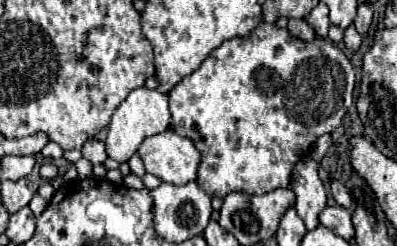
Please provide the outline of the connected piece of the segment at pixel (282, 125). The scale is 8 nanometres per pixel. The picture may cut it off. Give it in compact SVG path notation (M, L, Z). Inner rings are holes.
M262 20L250 36L226 40L214 50L212 58L204 60L198 70L182 78L170 90L170 128L180 136L190 138L202 152L198 186L208 196L224 198L234 190L266 194L276 188L288 188L294 164L310 152L312 144L322 134L334 132L340 126L344 114L354 104L354 82L354 68L342 48L326 38L304 42L292 36L288 28L278 28L276 24Z

